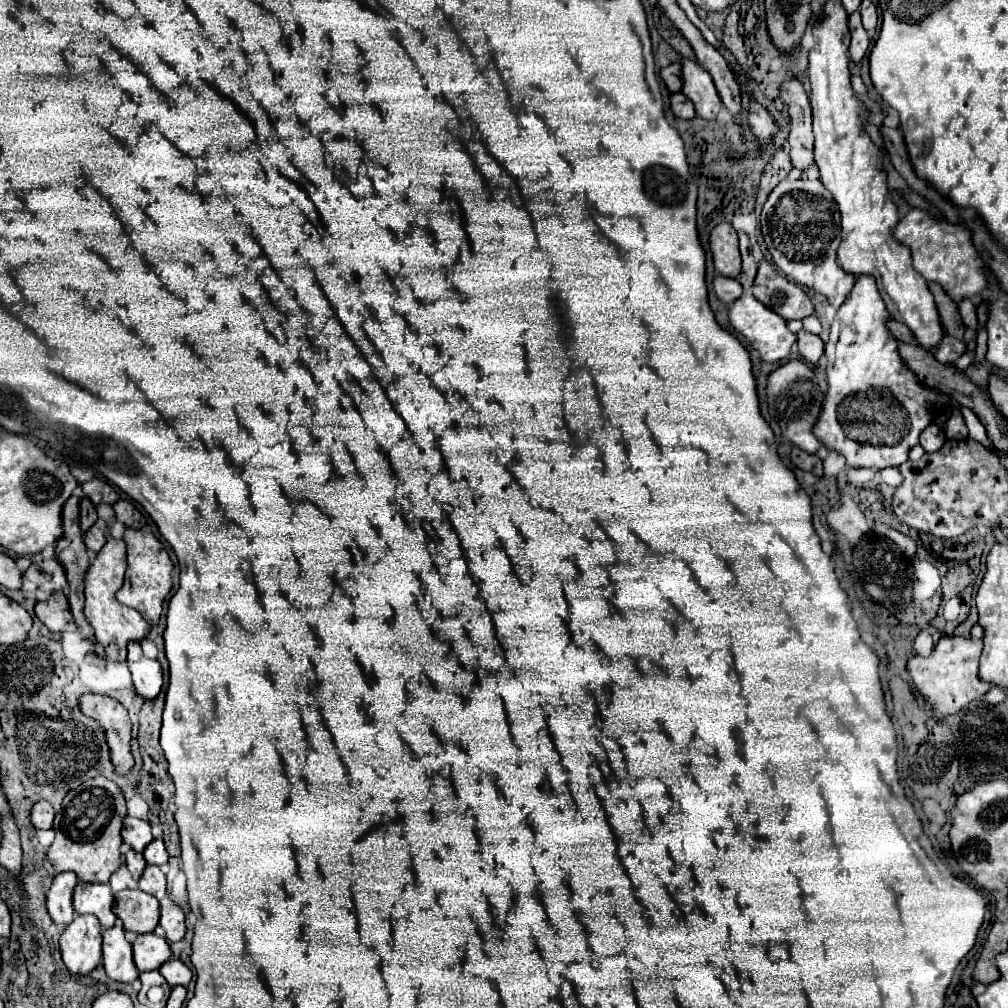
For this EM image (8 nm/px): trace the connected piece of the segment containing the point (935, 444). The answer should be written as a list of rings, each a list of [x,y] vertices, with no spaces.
[[[931,424],[931,426],[929,426],[927,430],[923,430],[923,434],[921,434],[921,446],[923,446],[925,452],[937,452],[945,442],[947,442],[945,432],[943,432],[939,426],[935,426],[935,424]]]

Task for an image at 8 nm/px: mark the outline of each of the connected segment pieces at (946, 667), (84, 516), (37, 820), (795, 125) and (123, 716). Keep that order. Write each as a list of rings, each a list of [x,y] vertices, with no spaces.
[[[943,636],[929,656],[915,656],[909,660],[909,674],[919,694],[933,706],[935,718],[945,718],[963,710],[969,702],[981,698],[993,684],[979,678],[979,656],[983,644],[959,636]]]
[[[83,498],[81,500],[81,530],[87,532],[95,522],[97,522],[97,510],[87,498]]]
[[[39,802],[35,804],[35,808],[31,810],[31,822],[35,828],[51,828],[53,826],[53,818],[55,818],[55,810],[49,802]]]
[[[791,78],[781,84],[781,98],[789,108],[791,132],[791,160],[799,170],[807,170],[813,164],[813,132],[811,132],[811,104],[803,82]]]
[[[83,696],[81,698],[83,714],[95,718],[107,732],[107,742],[111,744],[111,760],[119,774],[125,774],[133,766],[131,756],[131,720],[123,704],[107,696]]]

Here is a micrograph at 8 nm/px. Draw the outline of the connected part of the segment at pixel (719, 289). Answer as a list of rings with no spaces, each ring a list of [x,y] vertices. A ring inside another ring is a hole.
[[[717,276],[713,282],[715,294],[719,296],[719,300],[723,302],[735,302],[741,294],[743,294],[743,286],[739,284],[737,278],[727,278],[727,276]]]

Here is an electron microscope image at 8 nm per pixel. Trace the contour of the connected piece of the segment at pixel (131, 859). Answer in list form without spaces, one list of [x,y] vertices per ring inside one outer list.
[[[129,850],[129,852],[125,854],[125,864],[127,864],[127,868],[131,870],[131,876],[133,876],[135,880],[141,878],[141,874],[143,874],[143,870],[145,870],[145,866],[147,866],[143,854],[133,852],[133,850]]]

